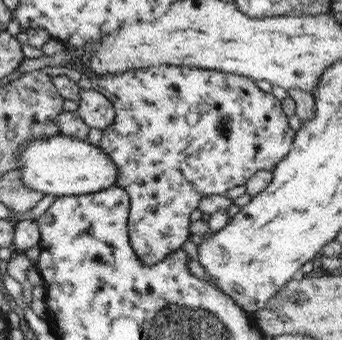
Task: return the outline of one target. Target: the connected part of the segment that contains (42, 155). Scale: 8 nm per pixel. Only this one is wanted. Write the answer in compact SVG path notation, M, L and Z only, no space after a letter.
M57 134L41 140L32 140L18 154L22 181L31 190L45 195L75 196L99 192L116 185L118 168L98 147L69 135Z

